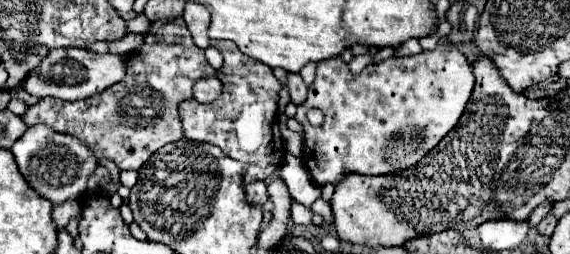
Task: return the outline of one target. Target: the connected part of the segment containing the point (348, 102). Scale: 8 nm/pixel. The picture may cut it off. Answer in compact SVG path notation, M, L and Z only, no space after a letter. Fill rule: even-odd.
M438 43L434 51L422 51L410 57L390 57L380 63L372 63L362 71L362 77L354 77L348 63L342 57L320 61L316 79L308 87L308 97L298 105L296 121L304 127L304 165L318 187L328 183L336 185L350 173L358 175L388 175L410 169L416 165L438 141L458 123L474 87L472 67L466 57L452 43ZM316 107L324 113L324 123L312 127L306 121L306 111Z

